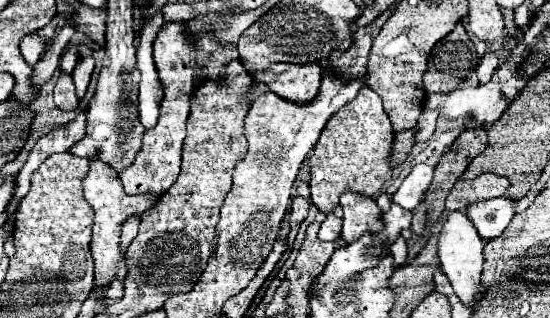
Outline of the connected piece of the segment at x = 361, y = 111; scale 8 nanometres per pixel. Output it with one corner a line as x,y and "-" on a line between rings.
362,87
358,97
344,105
324,127
312,157
308,159
312,169
310,191
312,203
322,213
332,213
338,207
338,199
344,189
354,189
362,195
376,195
384,183
392,177
392,143
394,131
388,115
382,109
380,97
370,89

